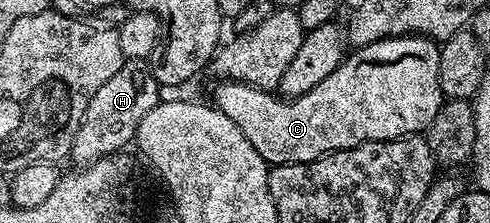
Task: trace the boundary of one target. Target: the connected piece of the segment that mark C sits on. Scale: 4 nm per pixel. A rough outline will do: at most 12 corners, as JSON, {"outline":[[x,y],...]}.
{"outline":[[440,44],[354,48],[295,99],[219,81],[268,165],[403,141],[443,107]]}

